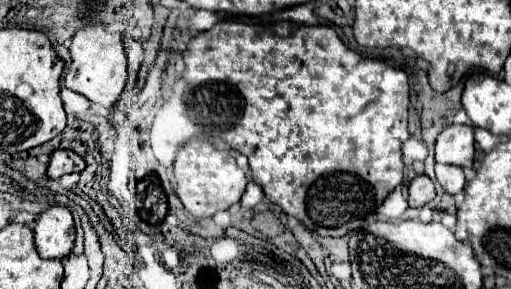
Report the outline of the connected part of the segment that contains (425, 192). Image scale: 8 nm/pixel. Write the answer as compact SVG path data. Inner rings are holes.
M418 175L410 183L410 197L408 197L410 207L422 207L422 205L430 203L434 197L436 197L434 183L426 175Z

